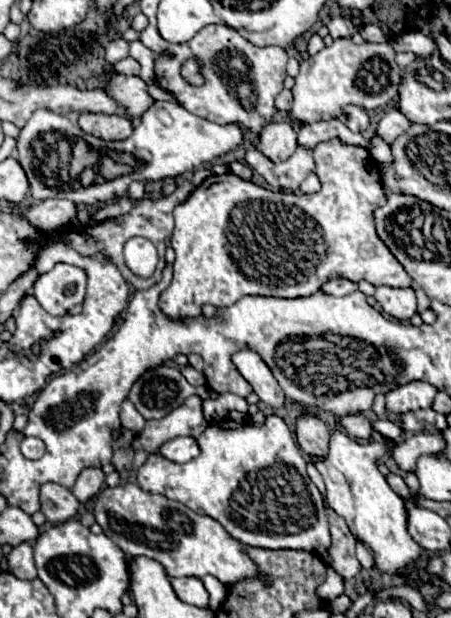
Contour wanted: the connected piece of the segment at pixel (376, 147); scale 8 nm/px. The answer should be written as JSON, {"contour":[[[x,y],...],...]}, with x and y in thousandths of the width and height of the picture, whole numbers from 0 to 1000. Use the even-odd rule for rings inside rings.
{"contour":[[[823,223],[818,236],[823,236],[823,252],[827,252],[827,259],[831,259],[836,265],[849,265],[849,262],[867,262],[867,259],[871,259],[867,243],[863,243],[863,236],[858,236],[849,227]]]}

